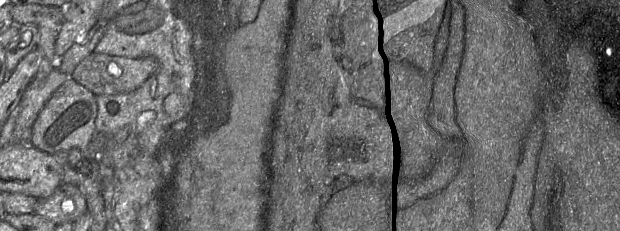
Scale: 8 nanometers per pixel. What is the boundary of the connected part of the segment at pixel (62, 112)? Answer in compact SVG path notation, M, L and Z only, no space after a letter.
M68 77L40 110L32 126L30 145L48 154L73 148L89 148L95 133L96 115L96 96Z

